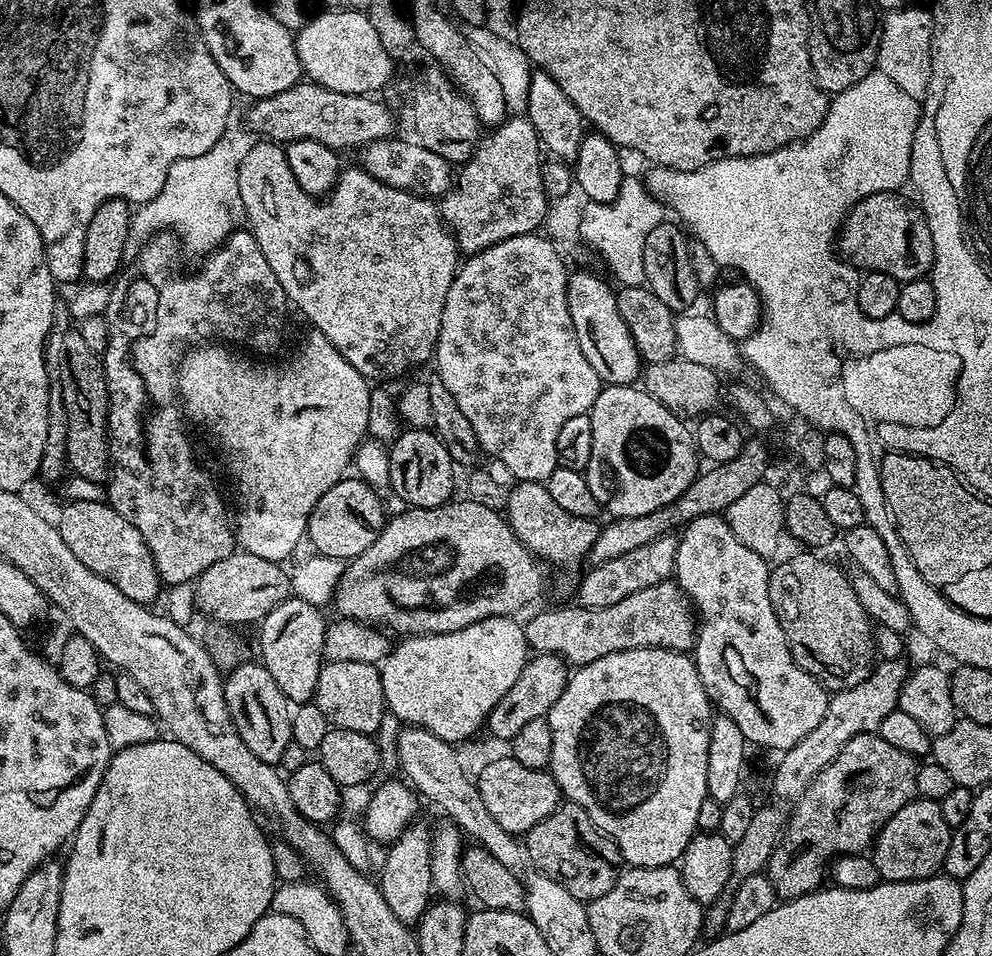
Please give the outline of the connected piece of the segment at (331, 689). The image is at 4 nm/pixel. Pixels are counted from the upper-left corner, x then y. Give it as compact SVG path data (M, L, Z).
M329 660L318 674L314 703L326 714L329 725L342 730L358 730L372 736L386 713L380 668L375 663Z

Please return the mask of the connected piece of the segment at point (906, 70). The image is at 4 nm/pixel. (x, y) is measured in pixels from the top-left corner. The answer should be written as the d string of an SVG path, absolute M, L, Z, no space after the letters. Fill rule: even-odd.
M903 6L883 13L878 24L880 41L876 44L875 67L886 78L894 78L906 94L920 98L927 93L928 79L932 77L934 46L932 43L932 13L926 7Z

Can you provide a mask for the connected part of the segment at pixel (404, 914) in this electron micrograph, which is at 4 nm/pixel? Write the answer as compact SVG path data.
M414 822L405 828L389 848L376 880L377 887L394 916L403 924L412 926L419 923L432 898L431 831L419 822Z

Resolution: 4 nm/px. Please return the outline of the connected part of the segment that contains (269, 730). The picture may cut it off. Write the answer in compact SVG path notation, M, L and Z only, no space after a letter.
M241 662L227 673L223 681L224 701L242 742L246 742L246 746L250 746L252 753L262 762L276 766L286 746L292 743L290 701L284 697L282 690L278 690L278 682L270 678L270 670L266 670L263 663L255 663Z

